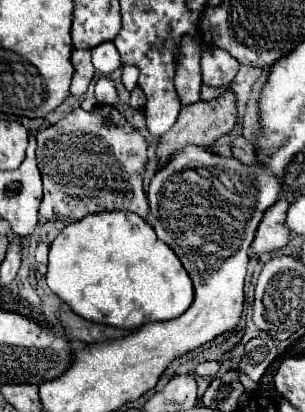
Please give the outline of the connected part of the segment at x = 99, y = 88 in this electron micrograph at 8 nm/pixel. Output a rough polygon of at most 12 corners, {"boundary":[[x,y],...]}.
{"boundary":[[101,76],[95,86],[99,104],[117,104],[113,82]]}

